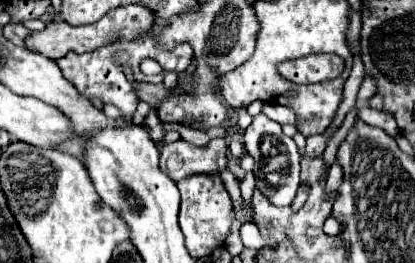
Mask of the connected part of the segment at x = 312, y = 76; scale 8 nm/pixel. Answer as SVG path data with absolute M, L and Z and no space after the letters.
M308 55L304 59L280 63L280 75L294 83L318 83L338 77L344 71L344 61L336 55Z

